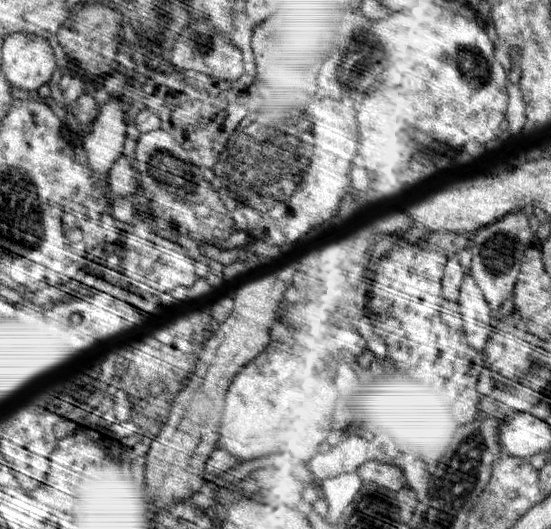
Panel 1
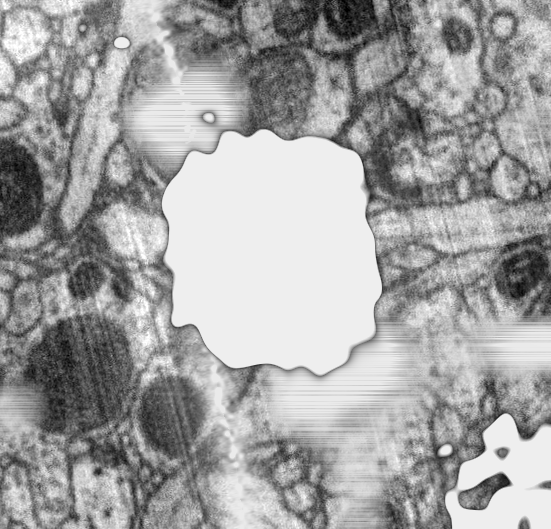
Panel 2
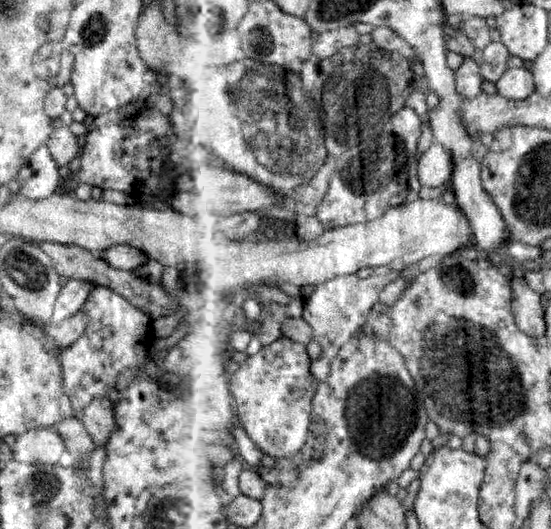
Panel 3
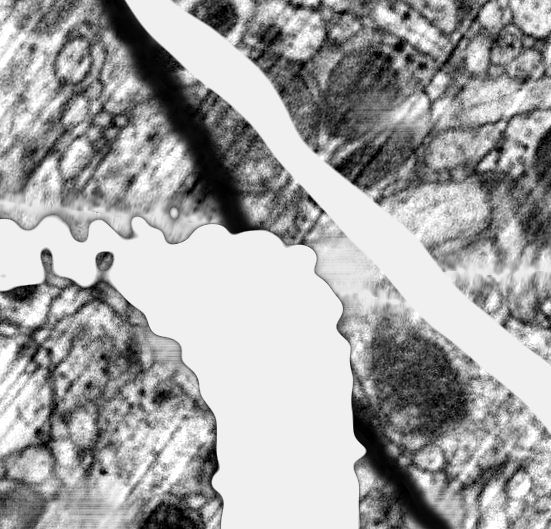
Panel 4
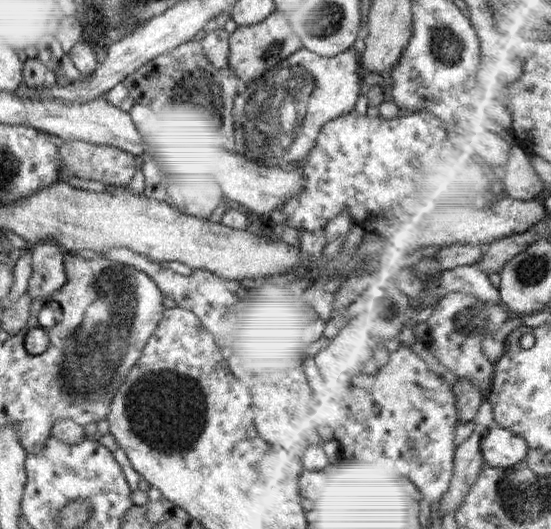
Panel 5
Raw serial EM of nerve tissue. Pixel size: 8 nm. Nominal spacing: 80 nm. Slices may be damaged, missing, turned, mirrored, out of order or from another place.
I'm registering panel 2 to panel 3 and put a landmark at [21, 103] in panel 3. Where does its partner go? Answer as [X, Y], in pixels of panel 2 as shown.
[528, 105]

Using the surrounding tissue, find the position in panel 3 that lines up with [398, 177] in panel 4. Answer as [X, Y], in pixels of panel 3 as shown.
[392, 188]

